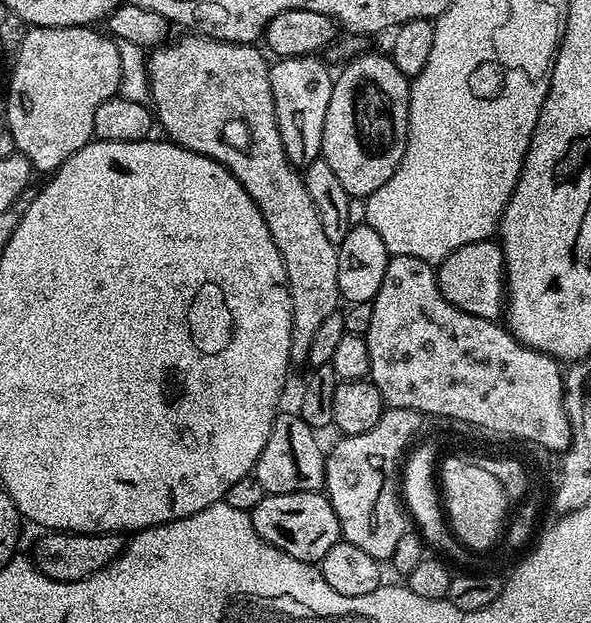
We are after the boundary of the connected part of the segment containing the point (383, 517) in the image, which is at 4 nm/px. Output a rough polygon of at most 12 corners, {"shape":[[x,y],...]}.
{"shape":[[384,409],[325,454],[342,541],[389,560],[409,533],[401,456],[421,415]]}

